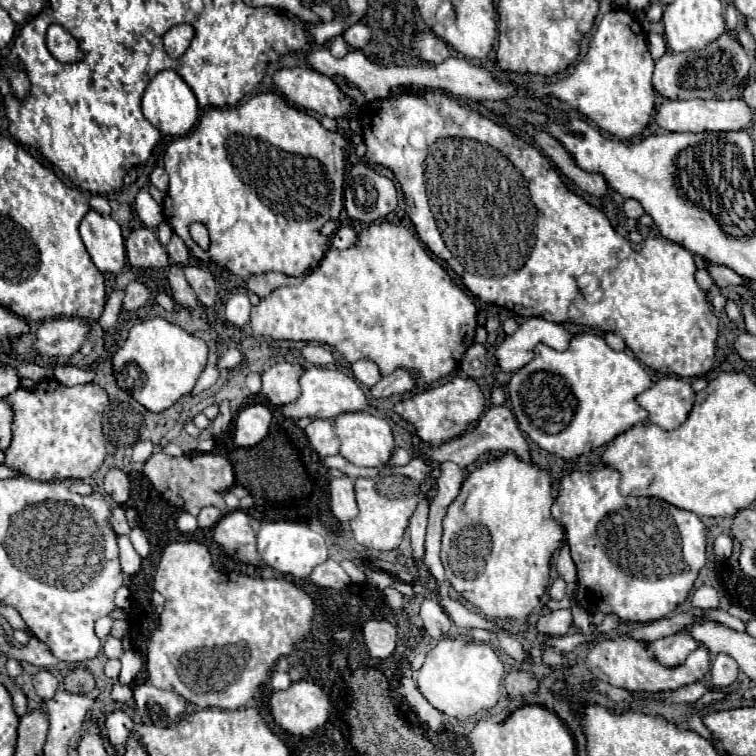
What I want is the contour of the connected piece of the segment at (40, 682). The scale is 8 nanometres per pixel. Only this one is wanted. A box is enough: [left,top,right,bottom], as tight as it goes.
[34,669,60,701]

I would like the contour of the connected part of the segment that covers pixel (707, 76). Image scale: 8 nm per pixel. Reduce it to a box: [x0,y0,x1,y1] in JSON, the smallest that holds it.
[652,31,750,99]

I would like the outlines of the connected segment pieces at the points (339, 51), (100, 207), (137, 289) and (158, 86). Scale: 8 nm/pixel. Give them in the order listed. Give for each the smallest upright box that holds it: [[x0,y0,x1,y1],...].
[[330,35,350,57],[90,195,110,215],[122,281,150,311],[142,69,198,137]]

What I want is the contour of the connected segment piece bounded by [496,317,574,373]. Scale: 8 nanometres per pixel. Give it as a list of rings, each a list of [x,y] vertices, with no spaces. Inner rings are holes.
[[[542,317],[526,319],[504,343],[496,349],[498,365],[502,371],[518,371],[534,357],[534,347],[544,343],[556,351],[566,351],[574,333],[560,323],[546,321]]]

